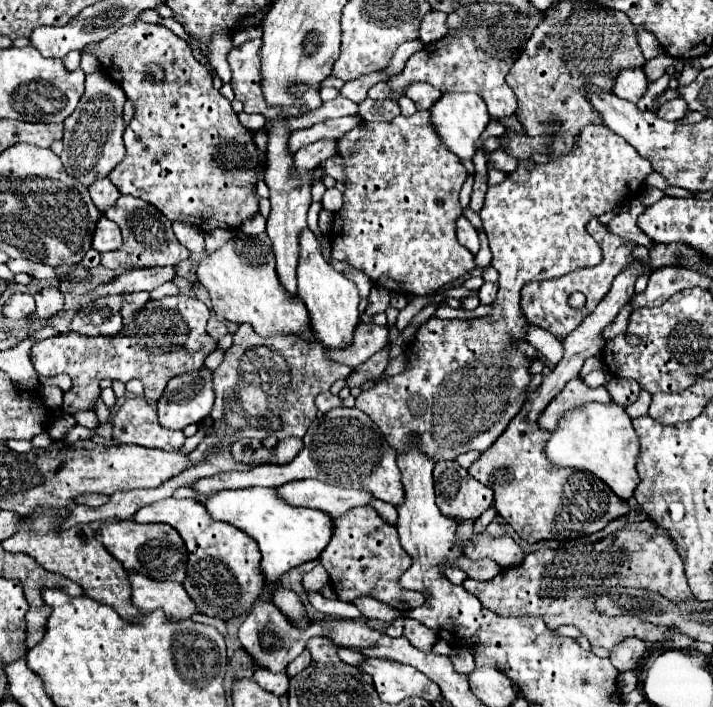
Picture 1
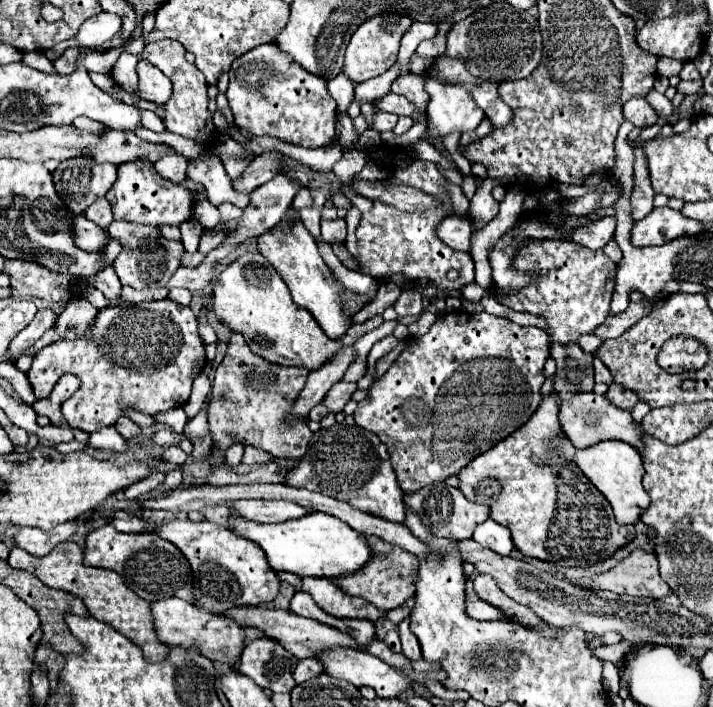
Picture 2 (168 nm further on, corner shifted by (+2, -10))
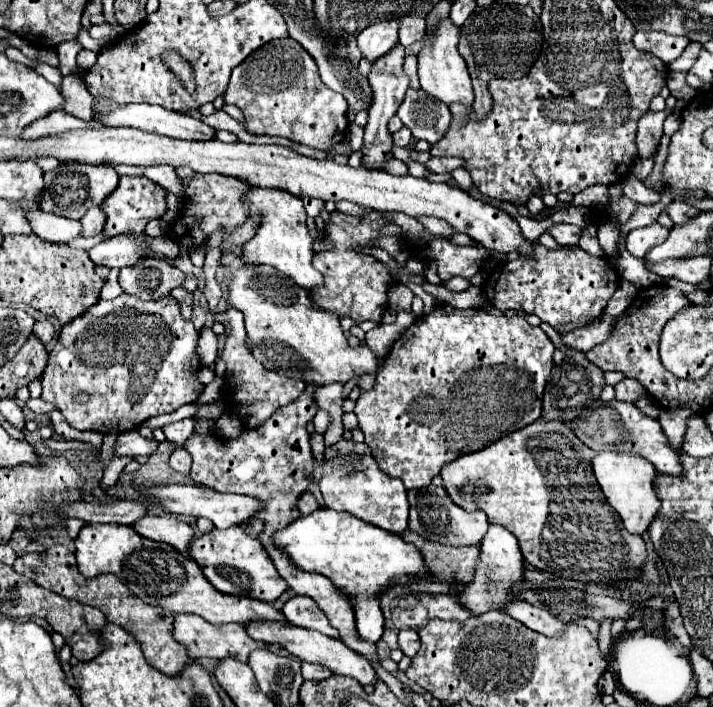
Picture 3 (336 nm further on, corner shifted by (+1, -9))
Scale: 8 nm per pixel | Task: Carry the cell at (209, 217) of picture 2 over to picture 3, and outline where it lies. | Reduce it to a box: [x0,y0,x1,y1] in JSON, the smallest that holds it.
[105,162,183,200]

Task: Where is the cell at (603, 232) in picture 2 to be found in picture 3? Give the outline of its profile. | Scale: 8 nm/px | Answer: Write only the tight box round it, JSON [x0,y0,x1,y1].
[547,224,581,246]

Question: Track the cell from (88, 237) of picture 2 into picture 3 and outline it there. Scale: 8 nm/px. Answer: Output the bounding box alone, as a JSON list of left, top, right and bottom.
[29,210,81,242]

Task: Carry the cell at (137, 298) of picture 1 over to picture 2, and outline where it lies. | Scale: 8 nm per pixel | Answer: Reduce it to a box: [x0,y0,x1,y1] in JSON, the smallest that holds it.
[96,267,126,305]

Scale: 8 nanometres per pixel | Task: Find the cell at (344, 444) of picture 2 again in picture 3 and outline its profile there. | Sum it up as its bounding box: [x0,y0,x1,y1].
[319,442,407,534]

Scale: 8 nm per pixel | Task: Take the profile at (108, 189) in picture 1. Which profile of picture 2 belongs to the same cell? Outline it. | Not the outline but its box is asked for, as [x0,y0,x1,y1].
[84,199,114,227]

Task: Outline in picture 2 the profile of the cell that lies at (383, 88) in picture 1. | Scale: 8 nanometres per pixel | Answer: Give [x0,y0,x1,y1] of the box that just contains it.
[374,93,418,119]

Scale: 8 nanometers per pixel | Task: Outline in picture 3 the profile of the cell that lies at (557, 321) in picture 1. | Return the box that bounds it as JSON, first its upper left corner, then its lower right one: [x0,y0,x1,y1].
[483,244,619,334]

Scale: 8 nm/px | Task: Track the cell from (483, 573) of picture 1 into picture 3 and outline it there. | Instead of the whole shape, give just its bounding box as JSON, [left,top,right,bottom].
[505,600,567,636]

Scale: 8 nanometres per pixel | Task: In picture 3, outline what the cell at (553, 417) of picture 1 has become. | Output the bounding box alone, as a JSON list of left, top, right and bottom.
[571,400,683,476]

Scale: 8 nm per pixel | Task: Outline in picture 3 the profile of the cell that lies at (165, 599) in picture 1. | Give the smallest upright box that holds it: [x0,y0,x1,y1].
[173,614,267,662]

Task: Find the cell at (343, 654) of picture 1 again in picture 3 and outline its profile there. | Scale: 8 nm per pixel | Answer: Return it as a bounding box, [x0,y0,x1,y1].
[301,662,331,680]

